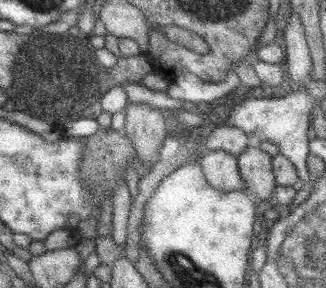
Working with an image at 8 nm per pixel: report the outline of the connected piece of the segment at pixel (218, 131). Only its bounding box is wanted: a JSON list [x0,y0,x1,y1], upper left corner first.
[204,123,249,158]

